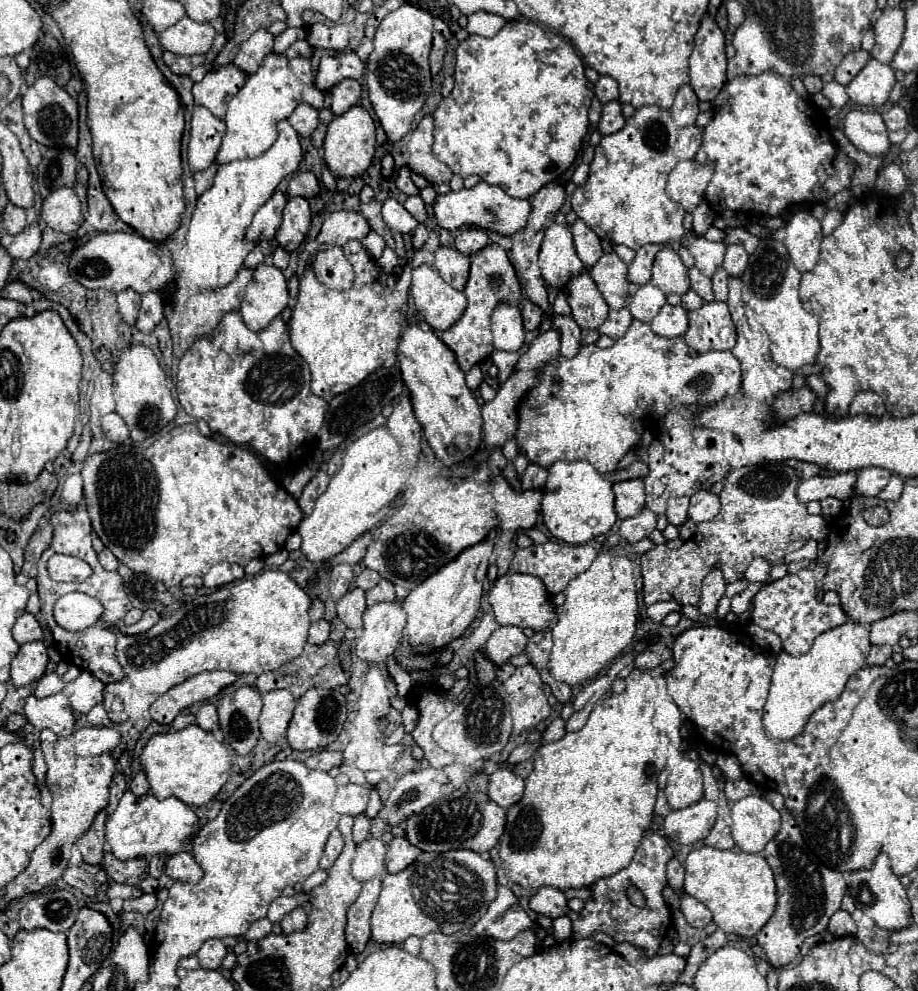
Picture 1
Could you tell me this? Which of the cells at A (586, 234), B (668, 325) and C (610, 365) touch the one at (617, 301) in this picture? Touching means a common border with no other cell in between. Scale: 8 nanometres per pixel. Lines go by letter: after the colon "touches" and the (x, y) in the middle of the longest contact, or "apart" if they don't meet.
A: touches (597, 261)
B: apart
C: apart

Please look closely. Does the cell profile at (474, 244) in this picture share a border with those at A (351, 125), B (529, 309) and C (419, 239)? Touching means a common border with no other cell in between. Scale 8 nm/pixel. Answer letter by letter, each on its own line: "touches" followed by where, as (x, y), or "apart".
A: apart
B: apart
C: apart

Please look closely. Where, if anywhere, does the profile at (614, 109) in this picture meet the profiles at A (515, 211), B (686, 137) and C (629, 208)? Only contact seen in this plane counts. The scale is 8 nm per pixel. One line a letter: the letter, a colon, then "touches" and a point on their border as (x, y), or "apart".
A: apart
B: apart
C: touches (616, 131)

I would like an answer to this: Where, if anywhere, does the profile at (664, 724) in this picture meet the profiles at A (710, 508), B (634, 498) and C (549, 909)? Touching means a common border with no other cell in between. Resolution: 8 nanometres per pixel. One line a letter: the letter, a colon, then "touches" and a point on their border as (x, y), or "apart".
A: apart
B: apart
C: touches (547, 885)

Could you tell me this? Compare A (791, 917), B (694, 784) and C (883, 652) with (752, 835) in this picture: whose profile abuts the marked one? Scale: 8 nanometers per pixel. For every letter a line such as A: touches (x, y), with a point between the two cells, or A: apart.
A: touches (776, 832)
B: apart
C: apart

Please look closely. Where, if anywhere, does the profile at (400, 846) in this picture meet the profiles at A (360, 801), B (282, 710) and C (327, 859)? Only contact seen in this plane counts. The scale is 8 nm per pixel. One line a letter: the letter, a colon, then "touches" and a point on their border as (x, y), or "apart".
A: apart
B: apart
C: apart

